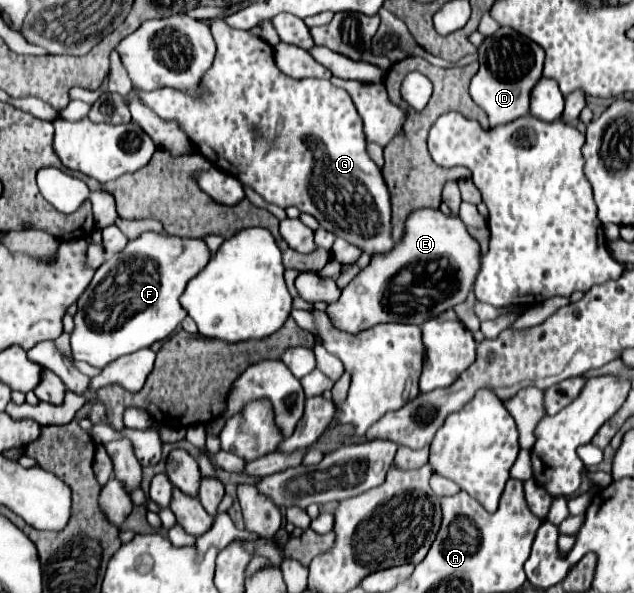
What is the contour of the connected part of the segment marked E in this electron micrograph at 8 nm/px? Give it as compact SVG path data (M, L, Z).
M419 208L405 220L405 234L385 254L373 254L371 262L347 284L341 298L327 312L337 328L357 334L381 322L423 324L433 316L465 302L481 270L479 242L467 232L459 214L443 214L435 208Z

